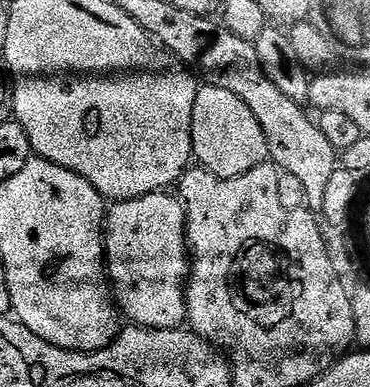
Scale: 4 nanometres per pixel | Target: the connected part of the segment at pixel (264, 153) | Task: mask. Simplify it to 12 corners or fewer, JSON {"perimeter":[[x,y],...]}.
{"perimeter":[[196,96],[193,157],[221,178],[267,161],[270,145],[240,96]]}

